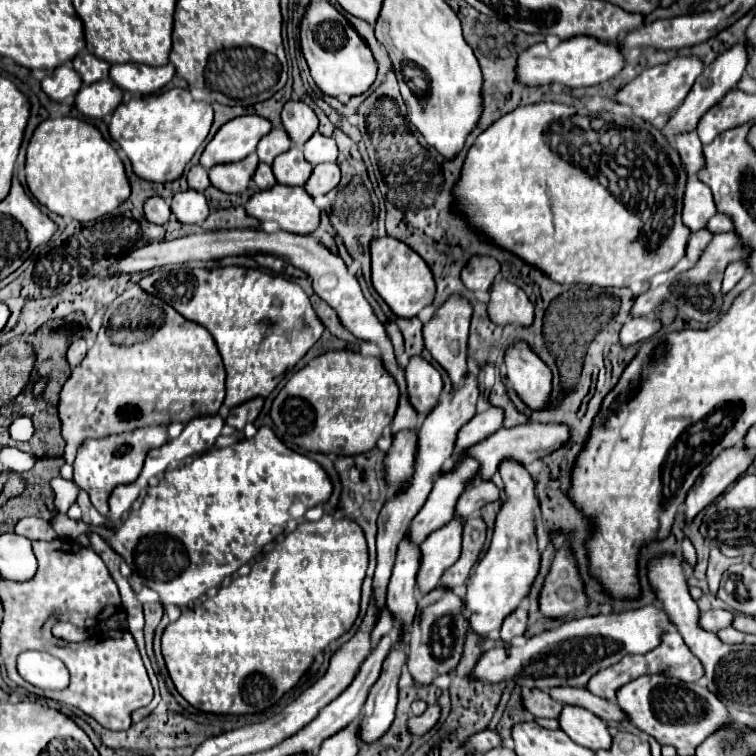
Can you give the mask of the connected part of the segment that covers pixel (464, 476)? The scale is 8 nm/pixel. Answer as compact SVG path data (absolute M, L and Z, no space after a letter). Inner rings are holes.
M464 458L462 464L454 472L440 474L440 478L434 482L434 488L432 488L426 504L412 518L410 528L408 528L408 538L412 538L412 542L416 542L416 546L420 546L432 530L438 530L440 526L444 526L444 522L452 520L456 500L462 494L462 490L466 488L466 482L470 478L474 478L476 470L478 470L476 460Z

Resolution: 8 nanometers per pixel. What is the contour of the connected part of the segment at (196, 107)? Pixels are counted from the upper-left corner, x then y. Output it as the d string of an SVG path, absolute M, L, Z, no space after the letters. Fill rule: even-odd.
M172 88L168 92L160 92L160 94L148 94L148 96L140 96L140 98L132 98L128 104L120 104L114 114L112 114L112 122L110 122L110 136L112 140L116 140L120 144L120 148L126 152L126 156L132 162L134 172L150 182L172 182L176 178L182 176L186 164L192 160L192 156L196 154L196 150L200 148L200 144L206 140L210 126L214 122L214 110L212 104L206 100L194 100L190 90L184 88Z

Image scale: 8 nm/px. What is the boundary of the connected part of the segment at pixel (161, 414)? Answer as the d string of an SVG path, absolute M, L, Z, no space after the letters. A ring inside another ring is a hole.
M158 304L154 306L154 310L142 306L142 310L144 312L138 318L148 318L156 334L152 334L152 338L144 338L144 342L132 342L132 346L116 346L116 342L108 342L108 330L100 330L96 344L88 350L86 358L72 370L72 376L66 380L60 392L58 414L62 420L62 436L66 440L62 458L68 464L73 464L76 448L86 438L104 438L148 424L186 424L196 416L216 414L222 406L226 394L226 370L214 360L218 358L218 348L210 332L204 326L186 320L168 304Z

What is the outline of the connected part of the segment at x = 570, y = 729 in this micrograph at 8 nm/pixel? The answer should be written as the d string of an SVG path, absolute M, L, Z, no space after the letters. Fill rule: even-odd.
M564 706L558 722L562 730L580 746L590 750L608 750L608 746L612 746L608 724L580 706Z

